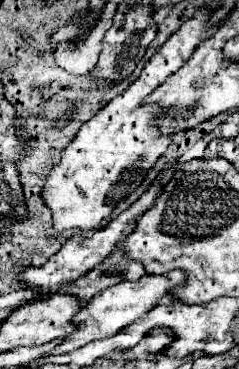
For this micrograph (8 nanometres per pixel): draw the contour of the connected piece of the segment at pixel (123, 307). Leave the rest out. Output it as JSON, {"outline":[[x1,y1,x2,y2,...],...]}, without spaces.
{"outline":[[175,269,175,271,169,271,167,275,143,275,139,281,123,281,123,283,117,283,113,287,107,287,105,291,97,293,77,315,75,315,75,323,77,323,77,329,75,333,71,333,57,349,55,353,69,353,73,349,79,349,95,339,105,339,105,337,113,337,115,333,123,331,125,327,129,327,131,323,139,321,147,311,151,311,159,299,165,299,167,295,173,299,173,291,175,287,181,287,185,283,185,273]]}

